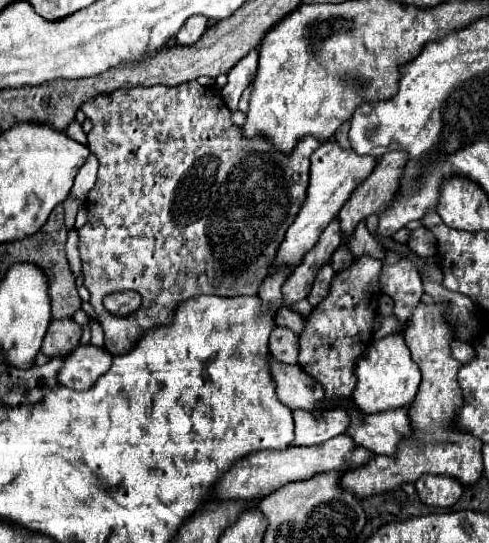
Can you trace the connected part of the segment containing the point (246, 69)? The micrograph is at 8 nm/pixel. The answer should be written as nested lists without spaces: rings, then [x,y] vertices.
[[[250,51],[244,59],[240,59],[228,73],[228,85],[222,89],[222,99],[230,111],[238,109],[238,99],[242,91],[252,83],[258,69],[258,53]]]

